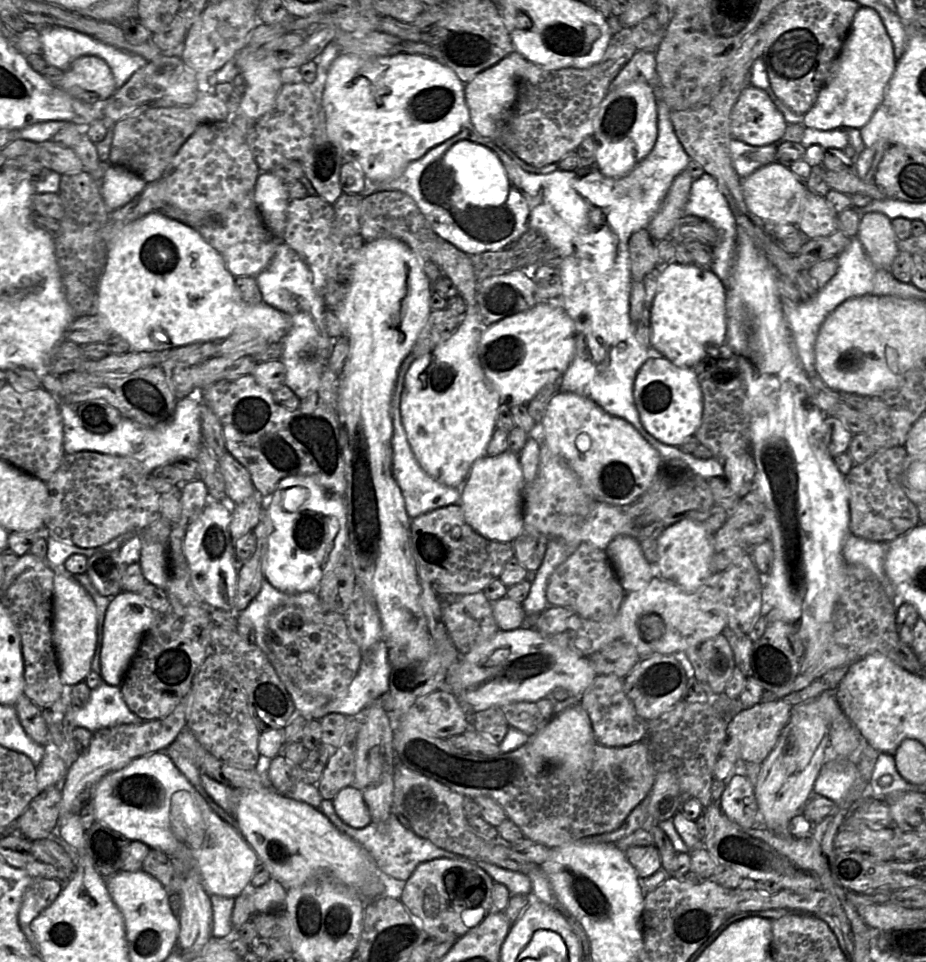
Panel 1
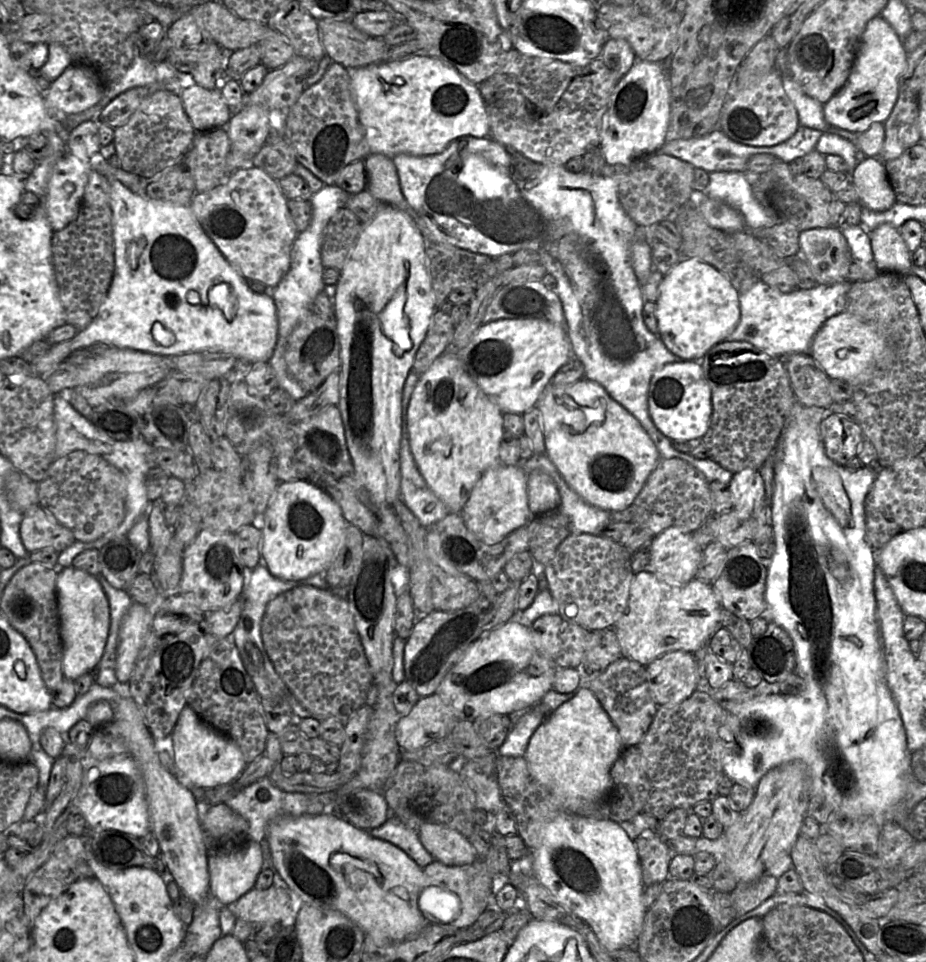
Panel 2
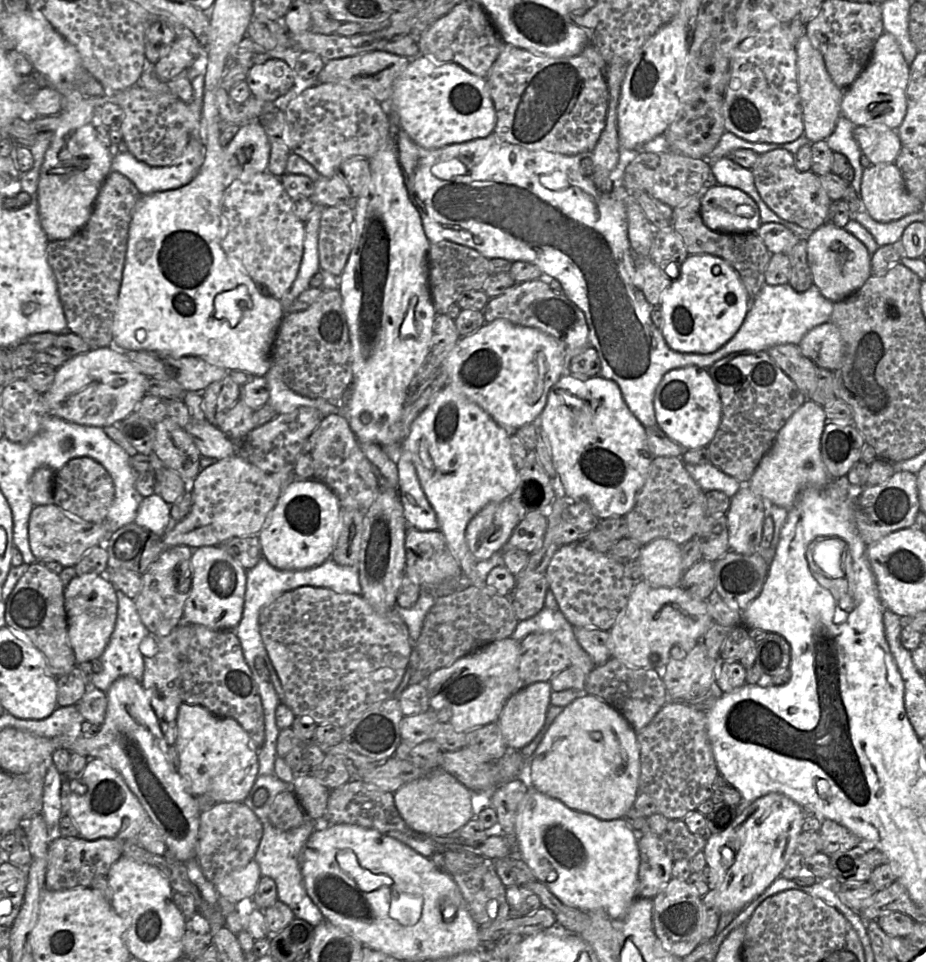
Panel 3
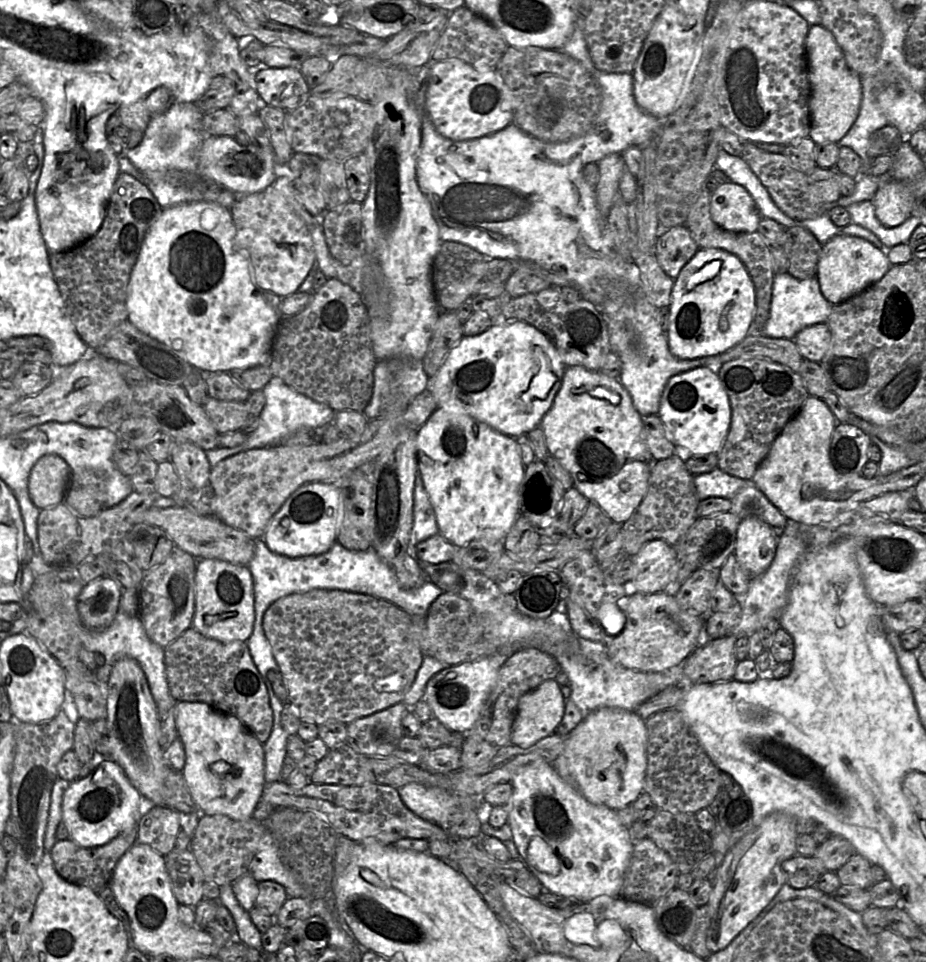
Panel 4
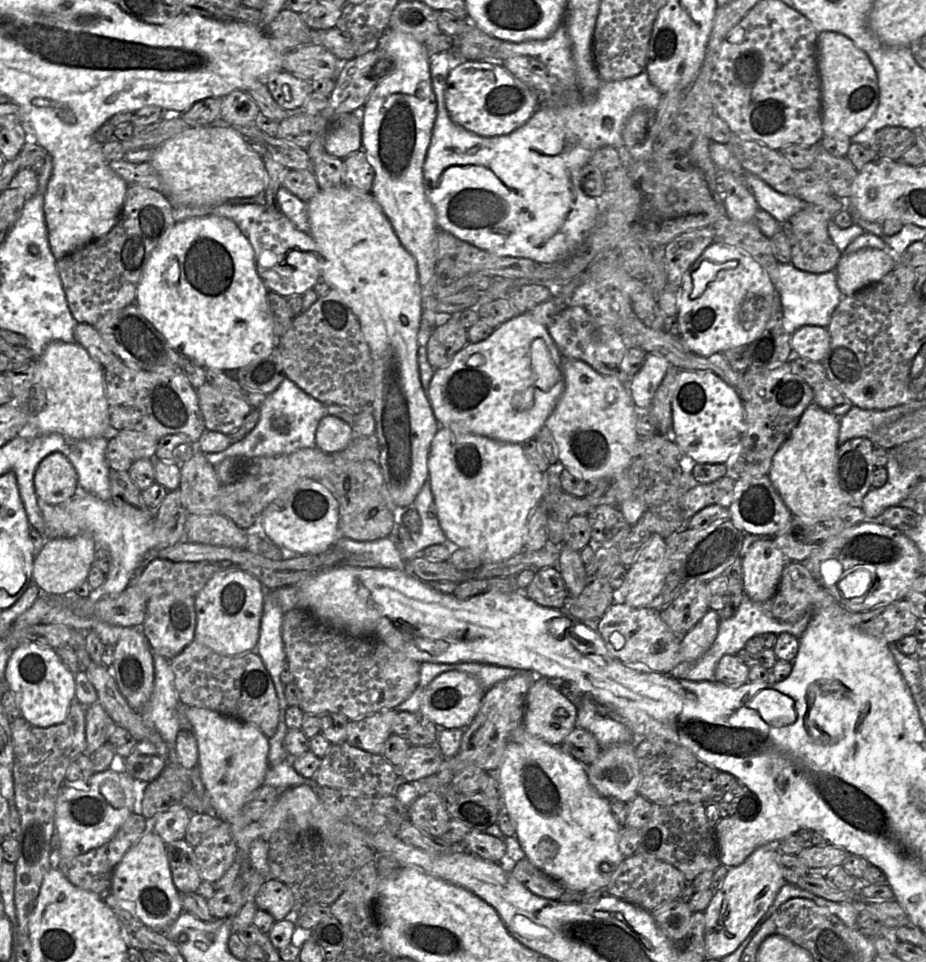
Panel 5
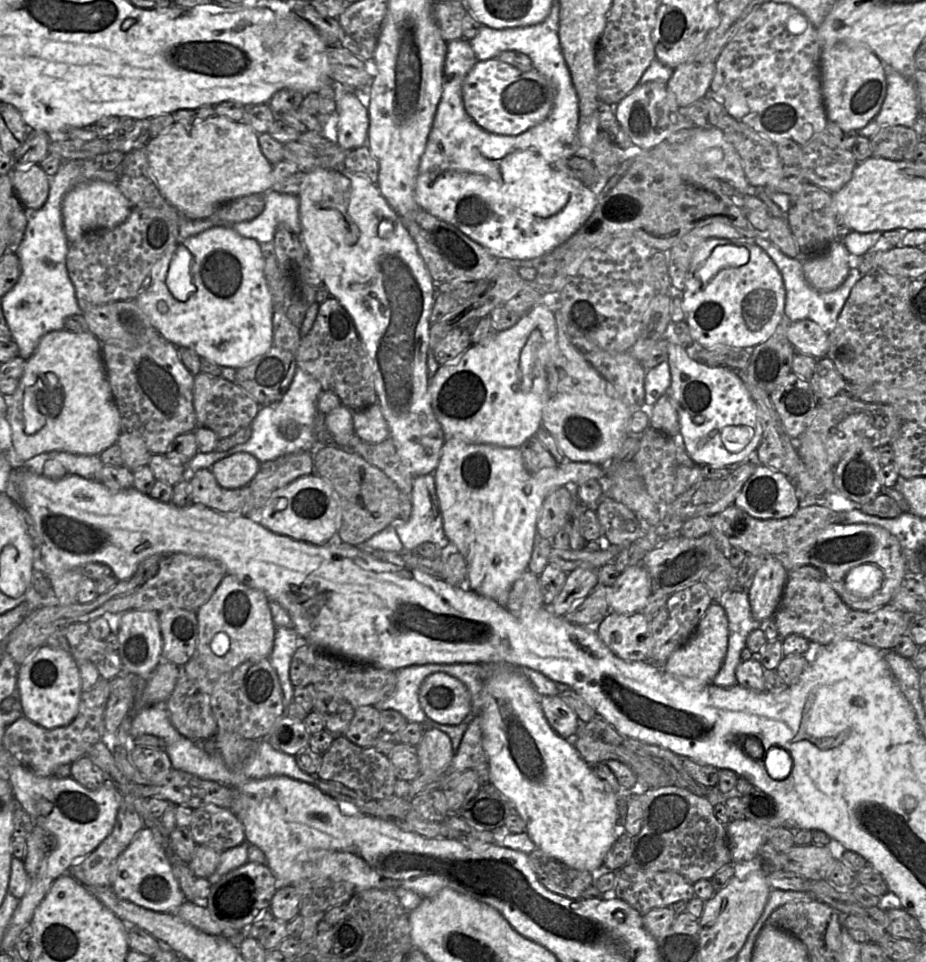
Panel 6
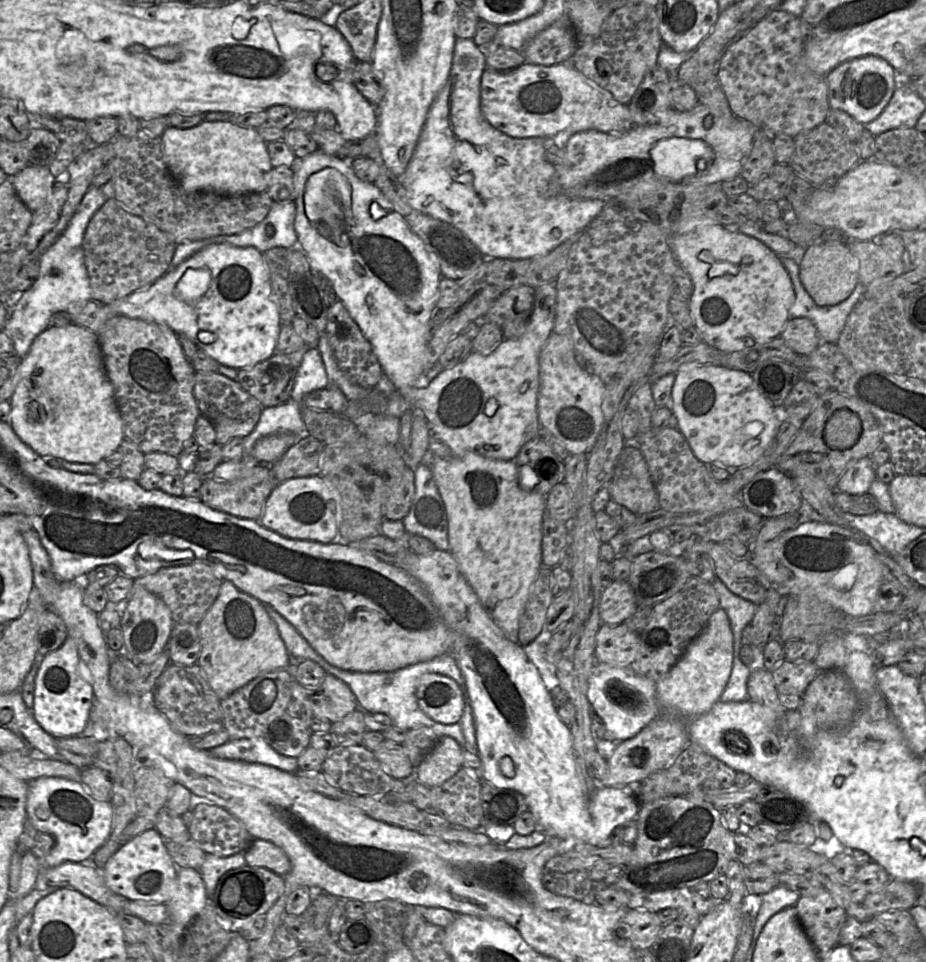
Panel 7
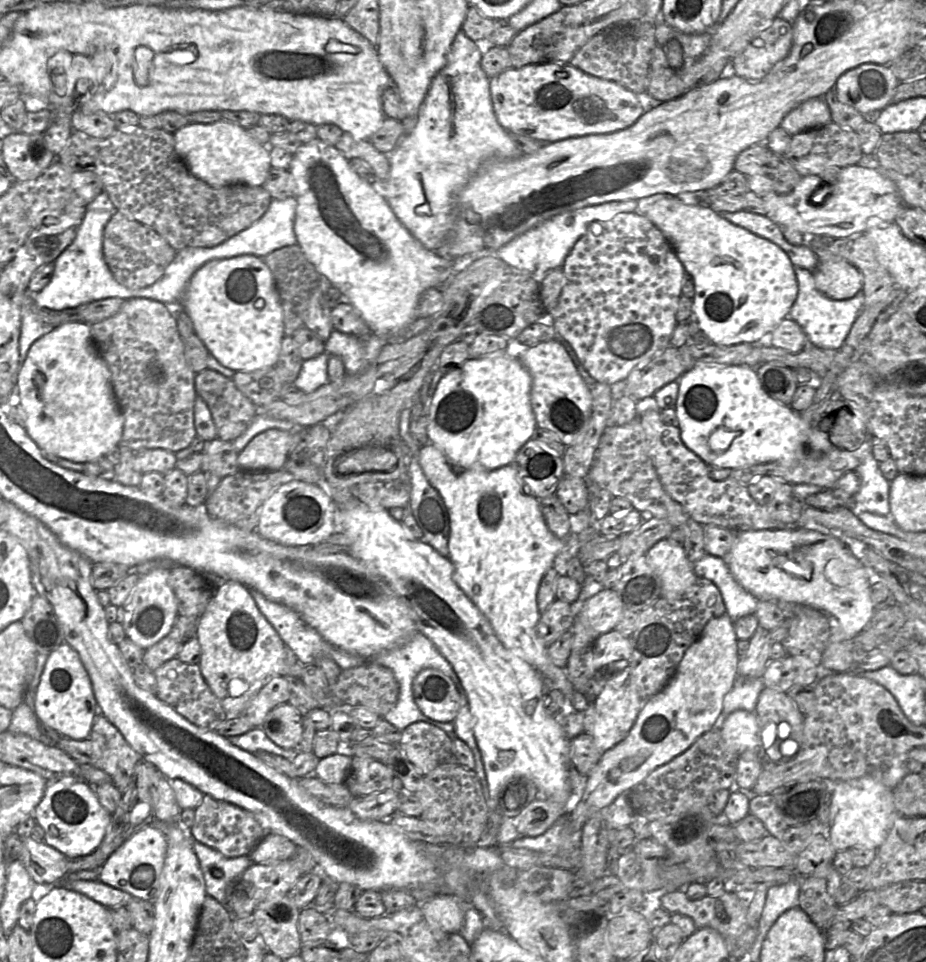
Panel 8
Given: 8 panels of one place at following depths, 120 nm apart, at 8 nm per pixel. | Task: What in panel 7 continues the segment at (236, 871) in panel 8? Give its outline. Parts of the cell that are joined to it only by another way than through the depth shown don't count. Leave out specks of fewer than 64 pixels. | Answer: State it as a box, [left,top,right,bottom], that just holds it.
[200,852,246,896]

